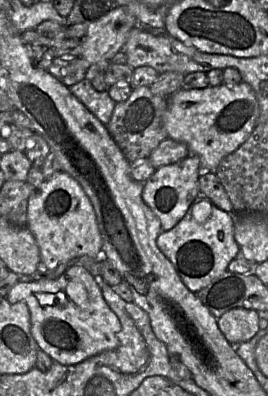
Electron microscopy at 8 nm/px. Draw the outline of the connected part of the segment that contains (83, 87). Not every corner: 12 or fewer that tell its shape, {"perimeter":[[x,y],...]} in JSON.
{"perimeter":[[86,78],[69,89],[102,124],[116,102]]}

